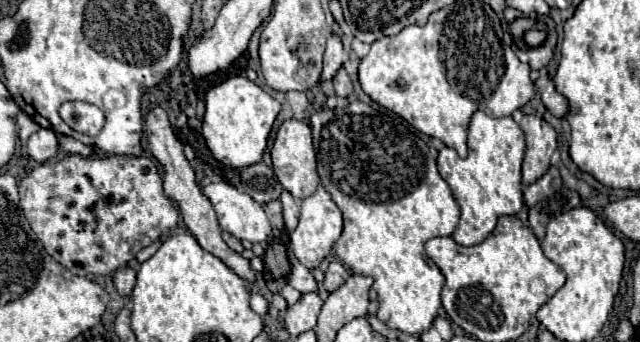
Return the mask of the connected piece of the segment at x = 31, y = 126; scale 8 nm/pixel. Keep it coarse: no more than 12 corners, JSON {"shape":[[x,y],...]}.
{"shape":[[18,112],[18,136],[22,138],[21,156],[27,157],[28,136],[40,126],[26,114]]}

